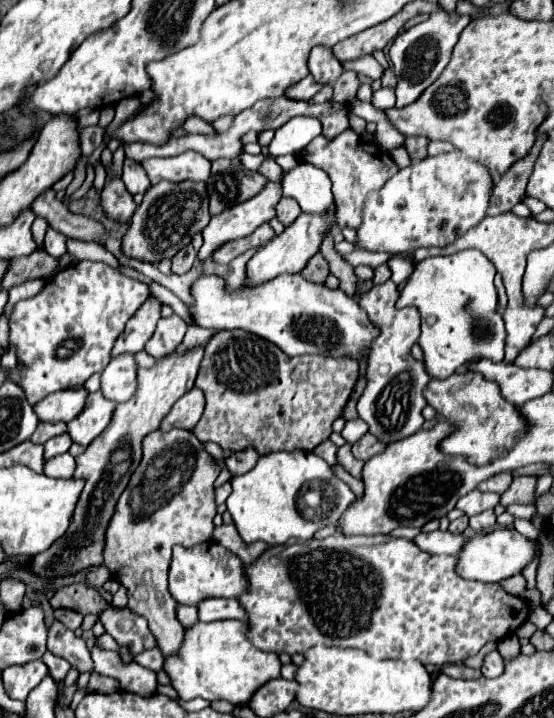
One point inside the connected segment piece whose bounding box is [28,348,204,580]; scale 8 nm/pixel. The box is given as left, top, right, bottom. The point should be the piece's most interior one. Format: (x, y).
(107, 465)

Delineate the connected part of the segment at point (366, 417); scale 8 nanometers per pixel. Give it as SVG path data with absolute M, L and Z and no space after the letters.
M392 280L374 286L370 292L360 296L360 308L370 316L370 320L380 328L380 336L372 344L372 358L368 360L366 378L368 386L358 400L358 414L370 426L374 434L384 444L408 438L418 432L424 424L422 408L428 404L424 398L424 386L432 378L424 370L424 362L414 360L410 348L420 336L420 314L414 308L396 308L396 284Z

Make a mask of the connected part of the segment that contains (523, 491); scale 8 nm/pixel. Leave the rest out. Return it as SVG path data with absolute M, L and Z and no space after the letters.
M514 476L510 488L502 494L500 504L508 506L512 502L518 502L518 504L536 502L536 482L538 482L536 476Z

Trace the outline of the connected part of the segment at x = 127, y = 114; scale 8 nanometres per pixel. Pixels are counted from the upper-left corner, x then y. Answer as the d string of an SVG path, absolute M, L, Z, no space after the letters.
M129 96L118 102L115 106L114 120L106 128L104 138L107 139L117 131L134 114L140 104L139 96Z

